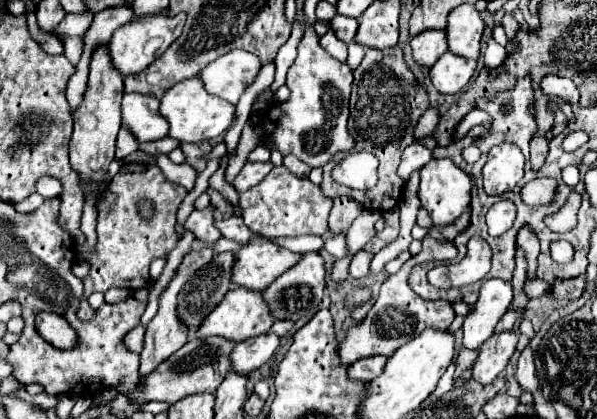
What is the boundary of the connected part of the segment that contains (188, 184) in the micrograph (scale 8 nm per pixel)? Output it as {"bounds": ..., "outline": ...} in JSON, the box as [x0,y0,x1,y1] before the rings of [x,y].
{"bounds":[157,155,197,191],"outline":[[[157,155],[157,165],[161,167],[163,175],[165,175],[169,181],[177,181],[177,183],[181,183],[187,191],[193,191],[195,179],[197,179],[197,171],[195,171],[189,163],[175,165],[167,155]]]}

